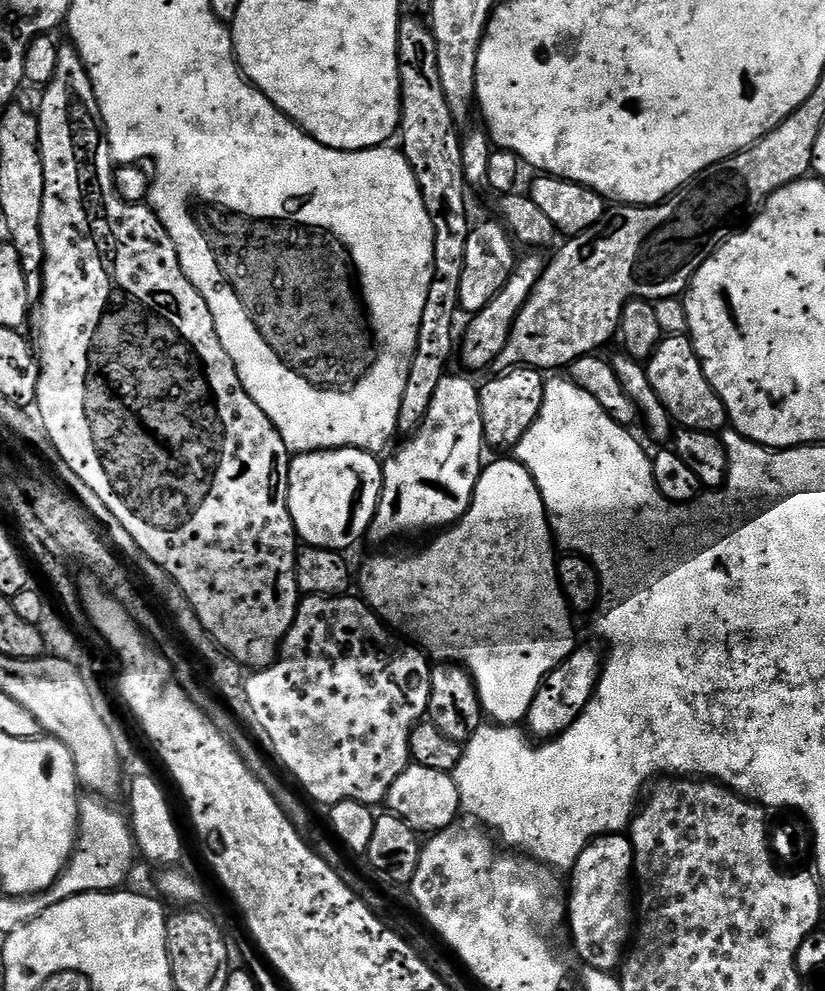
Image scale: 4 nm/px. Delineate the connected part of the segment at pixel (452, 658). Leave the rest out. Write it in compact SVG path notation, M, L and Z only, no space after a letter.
M515 458L496 460L485 463L480 469L478 486L474 490L472 505L466 514L456 524L441 531L437 540L432 540L421 552L412 552L409 556L372 556L360 568L360 592L365 604L383 620L393 632L407 638L421 652L427 654L433 661L459 664L472 675L476 683L476 693L480 699L483 715L489 721L505 726L516 726L527 717L530 702L534 702L534 694L538 694L538 686L572 651L578 647L576 632L572 629L573 613L568 607L568 600L560 589L560 579L556 573L558 563L558 548L554 543L552 527L548 524L548 511L542 502L542 494L526 466L522 466Z

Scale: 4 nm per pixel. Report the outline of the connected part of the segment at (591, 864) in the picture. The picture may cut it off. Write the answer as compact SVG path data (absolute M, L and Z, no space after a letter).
M613 834L611 836L600 836L597 840L591 840L586 846L586 850L582 850L582 854L576 859L576 864L570 870L570 876L572 876L572 888L570 884L570 895L567 897L566 903L568 906L568 914L566 917L567 927L572 927L572 940L576 943L576 952L585 961L583 962L587 967L597 968L603 972L615 973L617 969L621 967L622 961L626 955L626 949L630 944L630 933L634 928L634 865L632 863L632 841L627 835Z

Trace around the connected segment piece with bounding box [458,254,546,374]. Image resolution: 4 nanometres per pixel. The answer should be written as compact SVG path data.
M524 254L516 261L516 269L510 274L510 278L506 282L506 286L502 286L502 290L498 290L496 297L490 302L490 306L486 306L482 311L475 313L471 317L472 320L468 324L468 329L463 329L462 335L458 340L458 360L465 364L467 371L477 374L483 368L492 368L496 363L498 354L502 352L506 344L506 338L510 336L510 330L514 326L514 322L518 318L518 314L522 310L522 306L530 298L530 294L534 290L534 286L542 278L545 257L540 254Z

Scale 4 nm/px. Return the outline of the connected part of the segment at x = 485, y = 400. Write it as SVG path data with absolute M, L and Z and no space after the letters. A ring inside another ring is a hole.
M510 368L496 375L500 376L479 385L484 443L489 449L512 450L522 438L522 434L530 430L534 418L538 418L542 410L546 376L538 368Z

